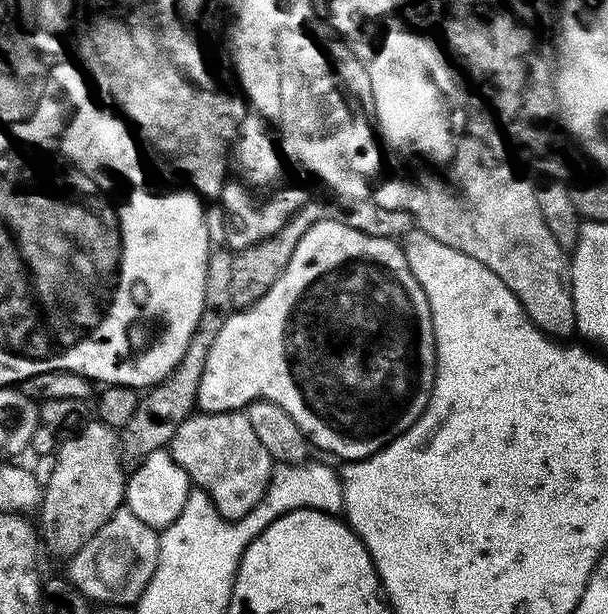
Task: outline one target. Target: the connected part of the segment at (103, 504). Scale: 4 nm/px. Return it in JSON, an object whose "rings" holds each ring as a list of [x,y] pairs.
{"rings":[[[92,418],[80,425],[75,432],[59,441],[55,450],[54,474],[50,482],[43,489],[43,499],[38,507],[40,524],[38,536],[56,556],[71,558],[98,530],[102,530],[104,523],[110,519],[124,504],[124,490],[126,487],[126,468],[120,459],[120,442],[117,433],[102,421]]]}

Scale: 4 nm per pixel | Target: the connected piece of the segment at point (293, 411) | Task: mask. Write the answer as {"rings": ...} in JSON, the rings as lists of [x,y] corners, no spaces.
{"rings":[[[325,218],[310,226],[306,234],[302,234],[302,242],[294,250],[290,262],[282,270],[282,274],[253,304],[233,311],[224,319],[222,330],[214,338],[214,346],[210,346],[210,354],[206,358],[206,368],[198,382],[195,407],[201,412],[235,412],[247,409],[254,400],[269,400],[272,404],[282,406],[290,418],[304,431],[313,445],[316,444],[324,452],[333,452],[341,456],[341,461],[367,460],[374,453],[385,448],[394,438],[398,438],[426,410],[430,402],[432,387],[436,381],[436,343],[430,318],[430,306],[426,302],[426,294],[422,286],[414,278],[404,257],[403,247],[396,240],[374,238],[370,234],[362,234],[362,230],[354,230],[343,219]]]}

